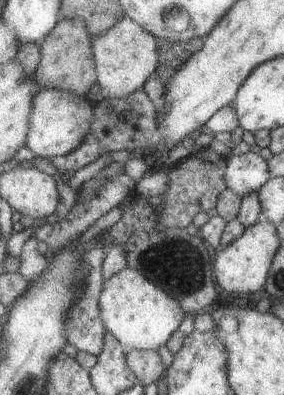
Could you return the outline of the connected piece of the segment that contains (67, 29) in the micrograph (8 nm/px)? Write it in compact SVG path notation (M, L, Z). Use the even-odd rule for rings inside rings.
M65 17L46 38L43 45L43 60L36 70L39 82L45 89L67 90L83 97L87 96L89 88L97 80L89 33L85 20Z

